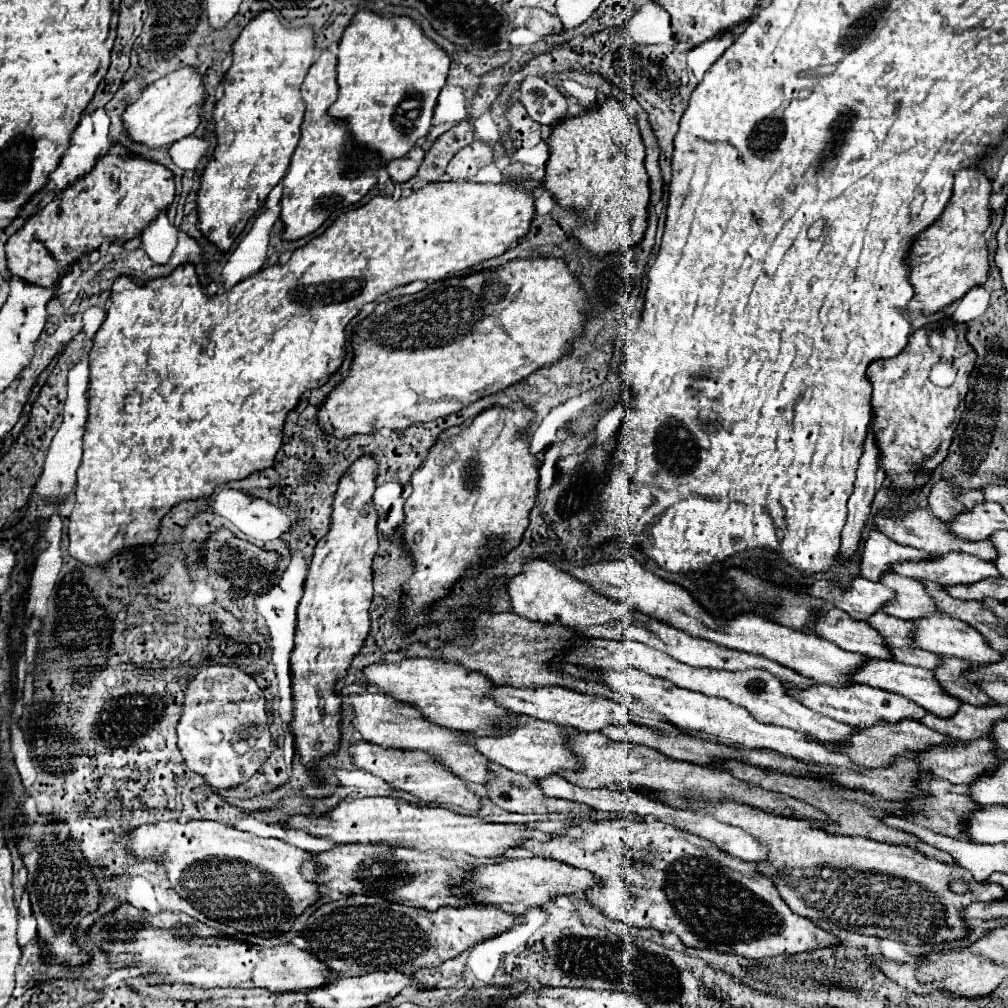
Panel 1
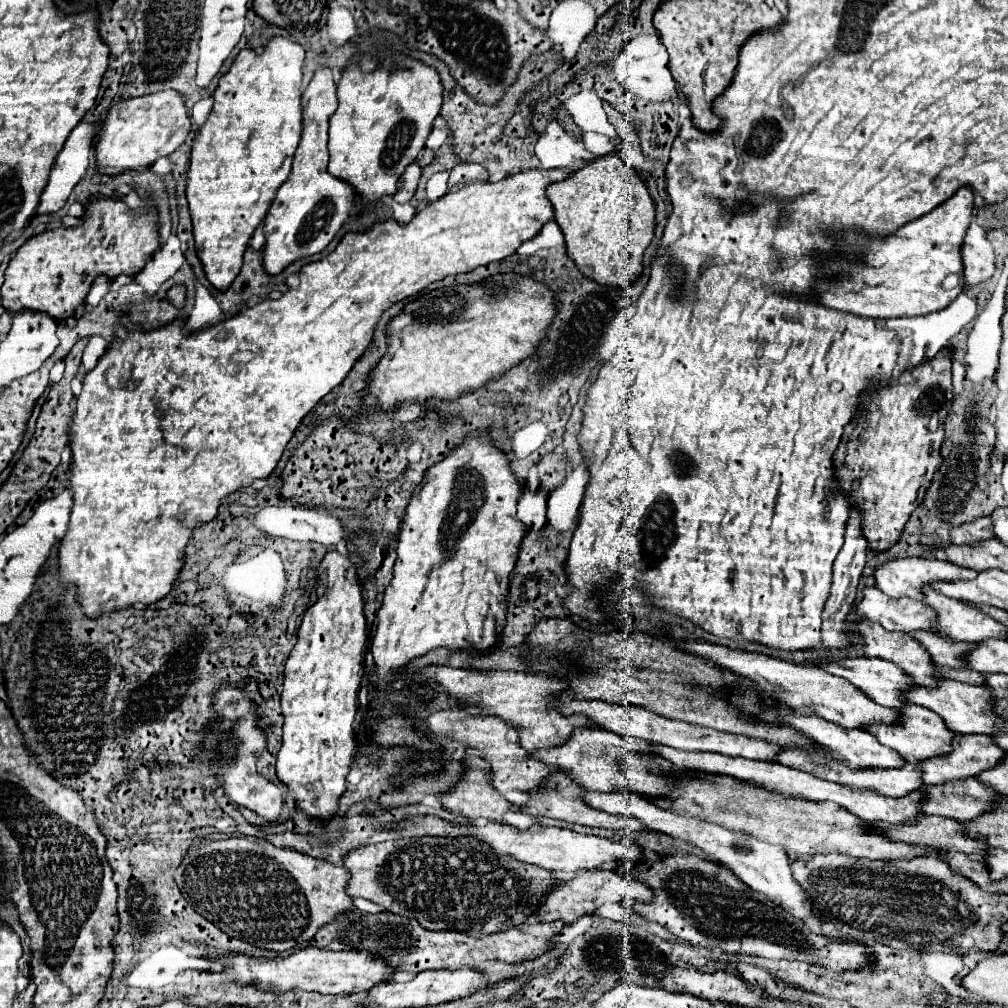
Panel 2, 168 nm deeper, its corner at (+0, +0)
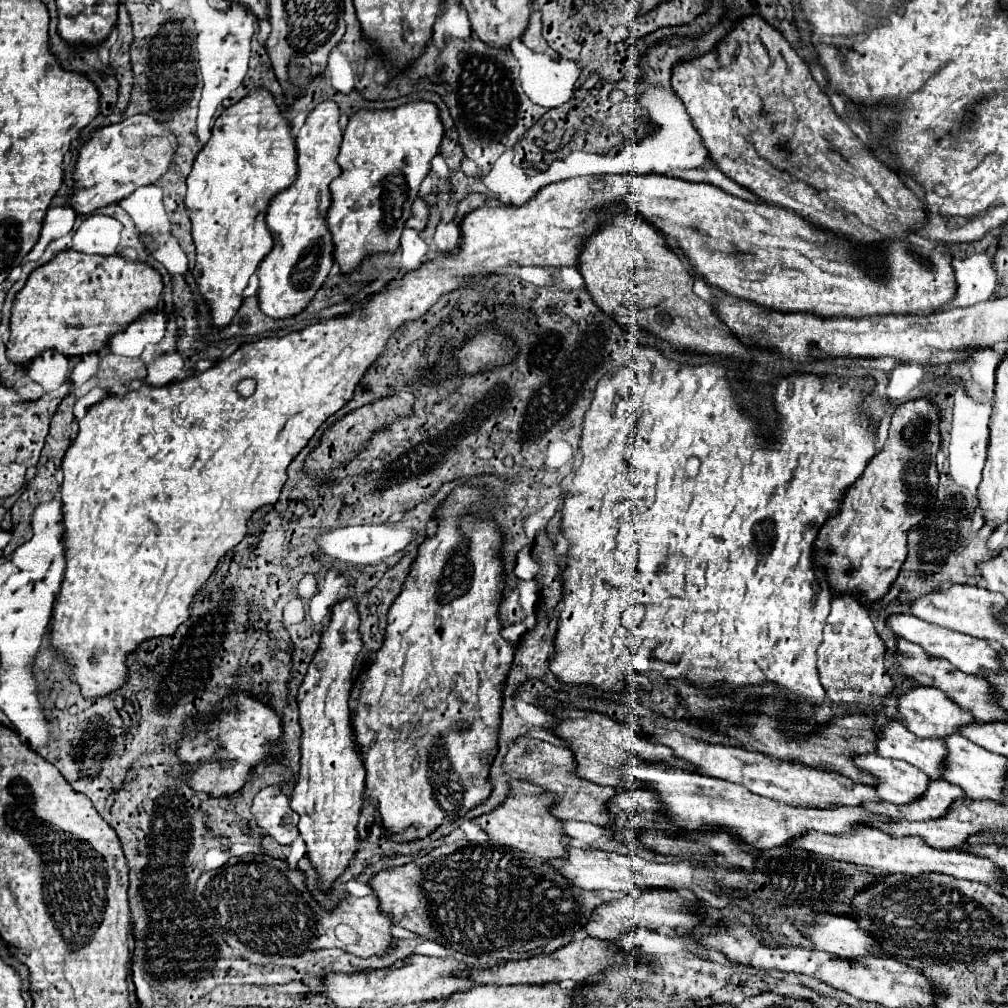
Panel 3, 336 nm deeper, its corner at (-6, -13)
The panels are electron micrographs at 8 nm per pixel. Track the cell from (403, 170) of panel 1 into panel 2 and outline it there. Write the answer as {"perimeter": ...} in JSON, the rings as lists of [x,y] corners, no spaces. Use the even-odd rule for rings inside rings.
{"perimeter":[[[412,163],[406,167],[406,173],[402,175],[400,183],[398,183],[398,193],[394,195],[394,201],[398,203],[408,203],[414,193],[416,193],[416,187],[418,187],[418,179],[422,175],[422,169],[418,163]]]}

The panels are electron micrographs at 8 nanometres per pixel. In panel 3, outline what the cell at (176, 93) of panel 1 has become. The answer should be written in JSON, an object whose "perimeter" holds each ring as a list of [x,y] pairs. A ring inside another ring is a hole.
{"perimeter":[[[148,114],[130,116],[118,124],[104,126],[82,146],[76,162],[76,190],[70,206],[78,214],[92,214],[98,208],[120,202],[134,190],[154,184],[168,172],[178,148],[178,138],[170,132],[168,122],[158,122]]]}

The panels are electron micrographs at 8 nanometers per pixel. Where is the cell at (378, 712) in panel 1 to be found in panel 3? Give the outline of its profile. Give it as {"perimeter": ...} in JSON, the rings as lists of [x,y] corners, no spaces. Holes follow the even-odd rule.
{"perimeter":[[[520,736],[508,748],[502,768],[508,774],[520,776],[520,778],[544,788],[546,792],[552,792],[554,804],[550,806],[550,814],[554,814],[558,820],[580,820],[580,822],[590,822],[590,824],[604,826],[604,828],[612,822],[606,812],[606,802],[610,796],[616,794],[616,790],[610,786],[600,786],[600,784],[574,776],[574,758],[572,758],[570,750],[564,746],[552,746],[544,740]]]}

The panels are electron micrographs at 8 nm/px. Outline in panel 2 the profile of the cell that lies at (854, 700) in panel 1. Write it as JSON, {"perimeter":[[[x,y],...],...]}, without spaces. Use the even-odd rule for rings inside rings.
{"perimeter":[[[908,703],[902,709],[902,719],[898,725],[872,725],[872,727],[868,727],[868,731],[882,745],[888,745],[890,749],[898,751],[906,759],[906,763],[912,763],[912,765],[926,761],[926,759],[948,755],[952,751],[952,739],[956,737],[956,733],[950,731],[946,727],[946,723],[934,711],[920,707],[920,705],[914,705],[914,703]]]}

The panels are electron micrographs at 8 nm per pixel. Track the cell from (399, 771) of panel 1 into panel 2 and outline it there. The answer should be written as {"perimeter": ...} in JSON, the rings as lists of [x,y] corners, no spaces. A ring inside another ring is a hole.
{"perimeter":[[[466,755],[464,763],[468,765],[466,775],[450,793],[438,795],[438,799],[448,811],[456,811],[468,819],[484,817],[488,821],[502,821],[504,813],[512,805],[492,787],[488,761],[476,755]]]}

